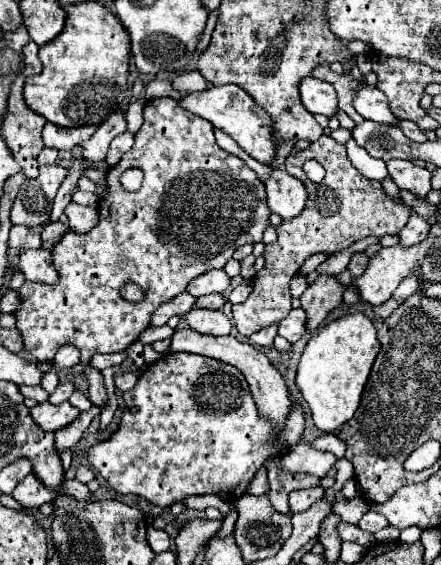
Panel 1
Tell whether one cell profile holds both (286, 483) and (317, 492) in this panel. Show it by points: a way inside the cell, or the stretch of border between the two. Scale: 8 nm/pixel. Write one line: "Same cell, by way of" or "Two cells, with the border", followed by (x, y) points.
Two cells, with the border (289, 514), (290, 493), (293, 493), (295, 490), (309, 489), (310, 487), (315, 487), (316, 485), (320, 484)

